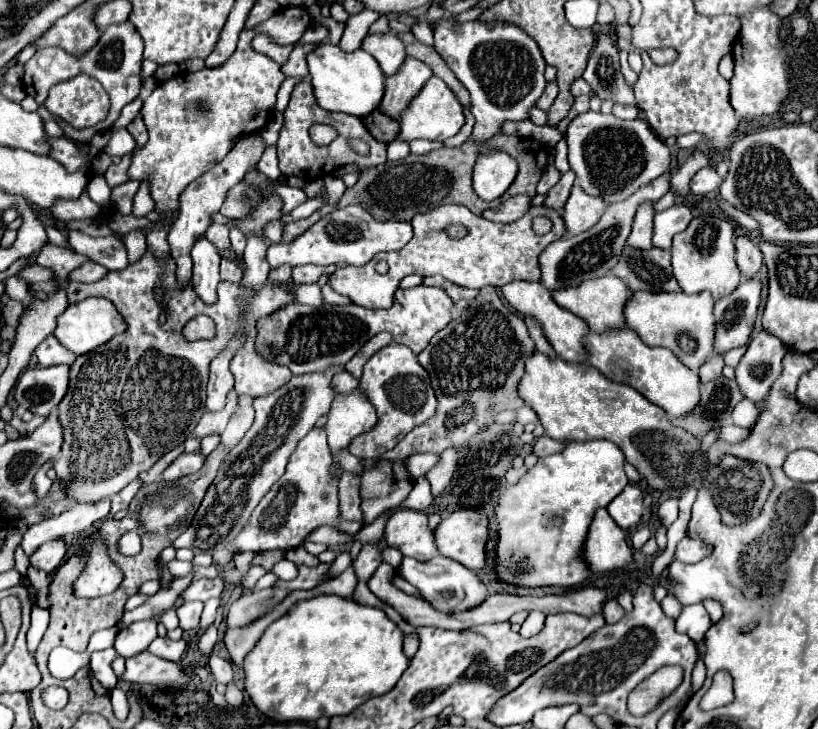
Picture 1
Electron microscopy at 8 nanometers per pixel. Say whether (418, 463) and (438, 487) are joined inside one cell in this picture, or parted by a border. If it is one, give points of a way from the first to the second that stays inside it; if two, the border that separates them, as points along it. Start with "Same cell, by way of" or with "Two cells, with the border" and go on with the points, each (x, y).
Two cells, with the border (424, 477), (424, 475), (429, 470), (431, 470), (433, 466), (436, 466), (439, 463), (440, 457)

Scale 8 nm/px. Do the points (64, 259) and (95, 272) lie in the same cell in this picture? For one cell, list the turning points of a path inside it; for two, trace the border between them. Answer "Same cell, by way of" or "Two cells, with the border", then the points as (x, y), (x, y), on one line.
Two cells, with the border (67, 282), (69, 274), (73, 270), (76, 270), (79, 266), (81, 266), (81, 264), (84, 264), (88, 259)

